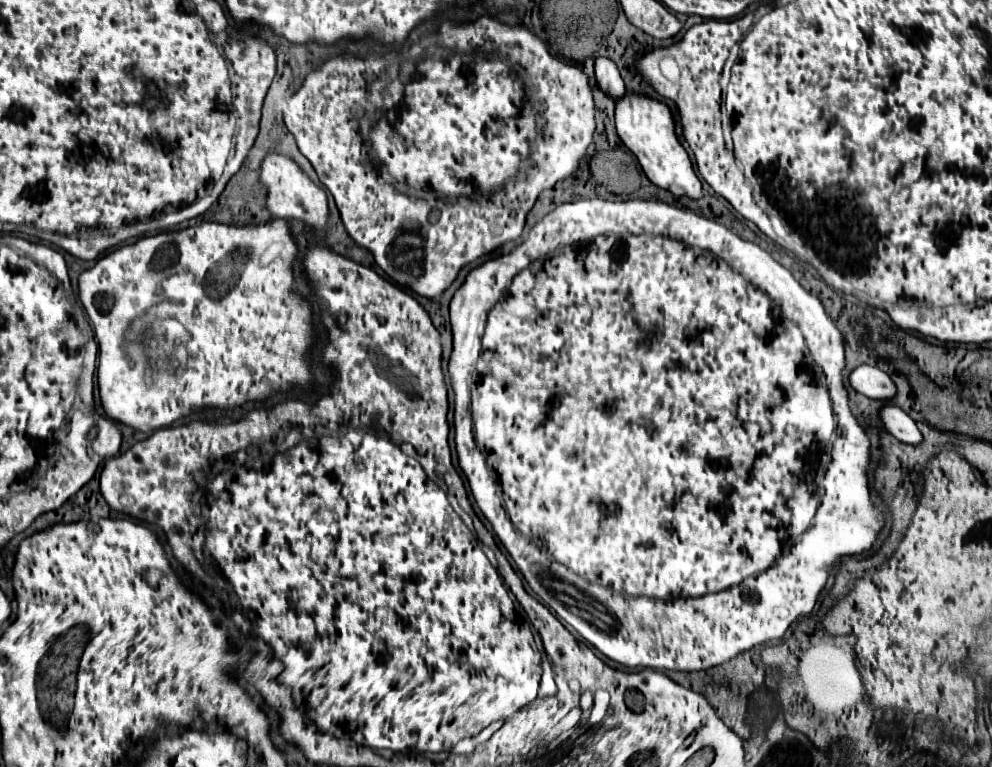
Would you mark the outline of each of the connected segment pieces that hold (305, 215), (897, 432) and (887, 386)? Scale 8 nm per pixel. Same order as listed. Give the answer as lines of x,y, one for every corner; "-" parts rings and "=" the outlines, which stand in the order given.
268,154
262,162
260,172
262,184
268,188
268,210
276,218
288,218
288,220
304,220
312,228
318,230
318,234
324,234
326,222
328,222
328,200
322,188
318,188
302,170
300,166
282,156
282,154
=
886,404
880,408
878,412
884,428
888,434
892,434
896,440
906,442
906,444
920,444
922,442
922,434
916,426
916,422
898,406
894,404
=
862,364
852,370
848,380
856,392
860,392
868,398
874,398
874,400
890,400
896,394
896,386
894,386
892,378
876,366

